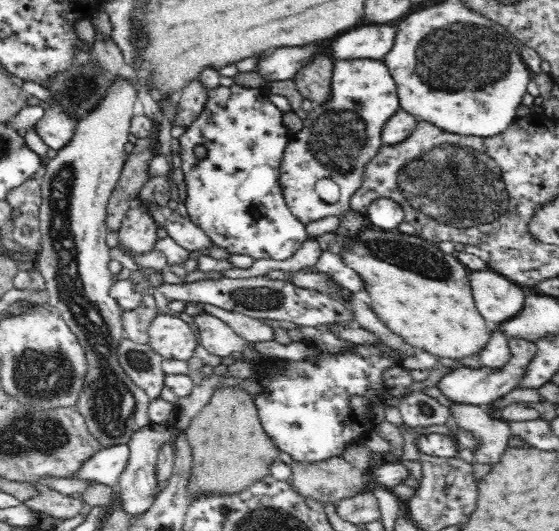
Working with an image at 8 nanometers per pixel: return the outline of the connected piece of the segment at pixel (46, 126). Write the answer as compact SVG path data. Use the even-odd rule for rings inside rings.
M26 81L22 83L22 89L25 94L34 95L36 99L48 104L44 116L34 126L44 142L55 150L68 145L74 137L78 119L74 118L73 113L67 113L64 105L56 96L52 96L54 92L48 91L48 88Z

